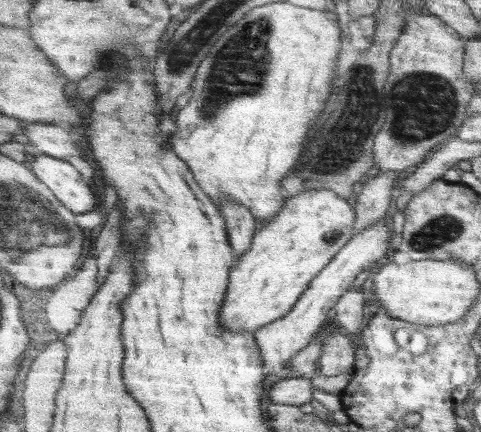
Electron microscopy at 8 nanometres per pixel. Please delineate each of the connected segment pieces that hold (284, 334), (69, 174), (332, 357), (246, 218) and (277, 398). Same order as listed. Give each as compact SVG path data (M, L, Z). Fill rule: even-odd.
M387 215L378 219L376 223L368 227L364 227L362 232L352 237L352 242L348 242L348 246L344 246L344 250L340 250L336 262L328 264L328 270L324 270L324 274L320 274L320 278L316 278L316 282L312 282L312 286L308 285L303 297L294 306L286 317L279 318L278 321L271 322L270 325L263 326L255 333L256 342L259 343L260 350L263 355L263 374L272 375L280 374L284 367L287 366L296 354L302 352L310 342L310 338L320 330L328 310L339 302L340 296L346 293L348 286L352 284L352 280L364 272L375 261L379 262L386 256L390 255L389 242L392 237L392 221Z
M35 154L36 160L31 163L33 170L68 208L76 214L96 210L95 185L88 185L74 164L48 154Z
M332 325L332 334L322 342L317 374L337 377L349 375L355 369L355 348L350 338Z
M230 198L224 200L221 211L227 219L232 250L236 251L236 261L238 261L240 256L244 256L244 252L250 249L259 225L254 216L248 212L248 208L232 202Z
M311 377L283 378L272 385L268 397L274 403L300 406L311 402L313 390Z

